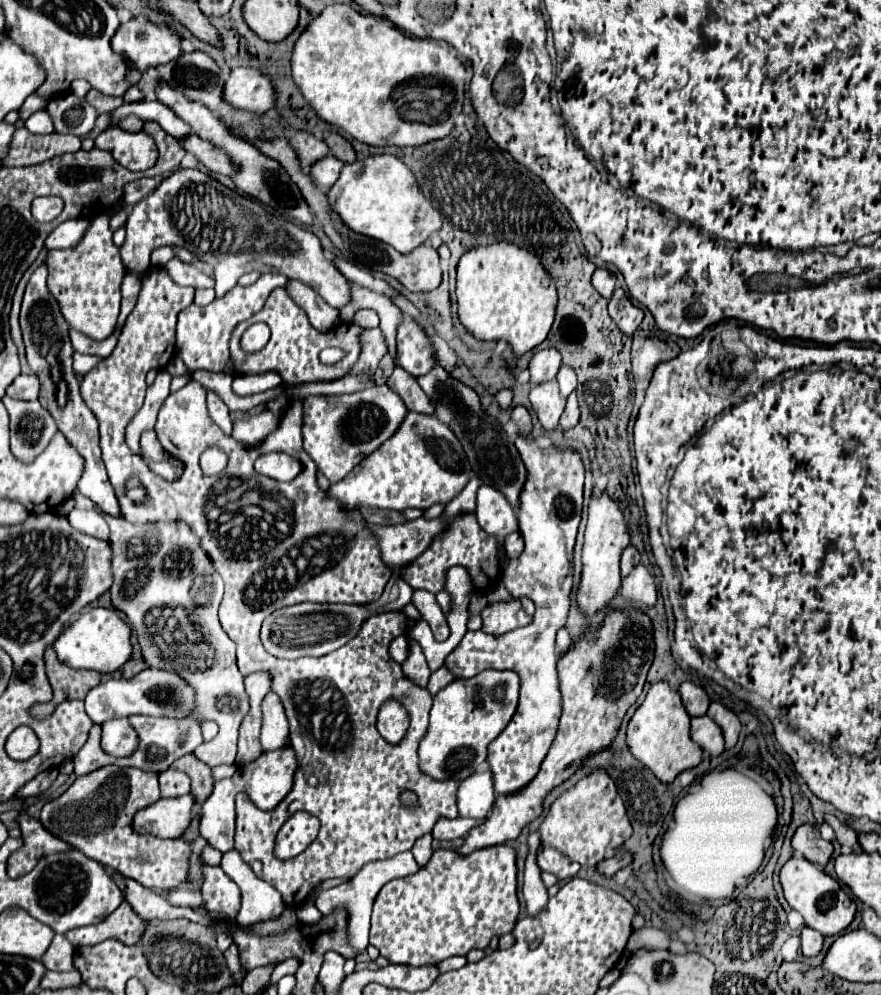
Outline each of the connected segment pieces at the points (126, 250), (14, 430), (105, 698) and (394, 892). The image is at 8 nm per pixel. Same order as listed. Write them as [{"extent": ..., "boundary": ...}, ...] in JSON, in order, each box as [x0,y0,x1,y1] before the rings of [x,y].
[{"extent":[121,169,349,309],"boundary":[[[179,169],[177,173],[173,173],[171,177],[167,177],[165,181],[161,181],[159,189],[155,189],[151,195],[147,195],[145,199],[141,199],[129,219],[127,219],[127,239],[121,247],[121,259],[123,265],[135,273],[147,271],[149,267],[149,255],[153,249],[161,247],[161,245],[169,245],[169,247],[185,247],[191,253],[195,253],[201,261],[207,261],[213,265],[215,269],[215,293],[217,297],[223,297],[231,287],[237,285],[237,279],[241,275],[245,275],[247,271],[259,271],[259,273],[283,273],[289,279],[297,279],[309,287],[313,287],[331,307],[341,309],[345,307],[345,303],[349,301],[349,281],[337,271],[337,267],[325,259],[323,249],[319,239],[307,231],[301,229],[299,225],[285,221],[283,217],[275,217],[271,213],[267,213],[257,201],[251,199],[243,199],[239,197],[235,203],[235,207],[227,209],[225,203],[225,185],[221,185],[219,181],[215,181],[213,177],[209,177],[207,173],[199,171],[199,169]]]},{"extent":[3,395,57,463],"boundary":[[[5,395],[3,405],[11,419],[11,453],[31,463],[49,445],[57,425],[39,401],[19,401]]]},{"extent":[85,669,195,725],"boundary":[[[145,669],[133,679],[111,679],[99,683],[89,691],[85,699],[85,711],[95,725],[103,725],[109,719],[151,715],[151,717],[187,717],[195,709],[195,689],[187,687],[183,679],[163,669]]]},{"extent":[371,845,519,967],"boundary":[[[495,845],[487,849],[473,851],[469,857],[461,857],[455,851],[443,851],[437,849],[431,857],[431,861],[421,867],[415,875],[403,877],[403,879],[393,879],[383,889],[379,891],[375,903],[373,903],[373,913],[371,913],[371,945],[379,949],[379,953],[395,965],[409,965],[409,967],[421,967],[421,965],[439,965],[443,959],[453,957],[453,955],[467,955],[471,949],[487,949],[489,941],[493,937],[501,937],[505,933],[511,933],[519,915],[519,901],[517,901],[517,865],[515,865],[515,849],[509,845]]]}]

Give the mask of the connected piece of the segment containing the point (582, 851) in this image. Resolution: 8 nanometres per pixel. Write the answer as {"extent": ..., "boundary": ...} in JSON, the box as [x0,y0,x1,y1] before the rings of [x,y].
{"extent":[539,771,631,865],"boundary":[[[593,771],[581,779],[573,789],[565,791],[545,815],[543,825],[539,827],[541,843],[553,845],[557,851],[567,855],[579,865],[597,865],[605,859],[607,847],[617,849],[631,837],[631,823],[623,801],[615,789],[613,779],[605,771]]]}

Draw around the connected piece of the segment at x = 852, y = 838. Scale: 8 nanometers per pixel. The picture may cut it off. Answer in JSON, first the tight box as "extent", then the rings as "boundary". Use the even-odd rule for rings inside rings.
{"extent":[825,815,857,849],"boundary":[[[825,815],[825,821],[835,829],[837,841],[839,841],[843,847],[853,849],[853,845],[857,845],[857,833],[855,833],[851,827],[843,825],[843,823],[841,823],[837,817],[833,817],[833,815]]]}

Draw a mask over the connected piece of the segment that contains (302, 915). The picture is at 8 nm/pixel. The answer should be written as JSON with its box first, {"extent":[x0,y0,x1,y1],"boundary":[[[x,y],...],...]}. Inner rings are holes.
{"extent":[297,903,321,923],"boundary":[[[305,903],[297,909],[297,919],[303,923],[315,923],[321,919],[321,913],[317,911],[317,907],[313,903]]]}

